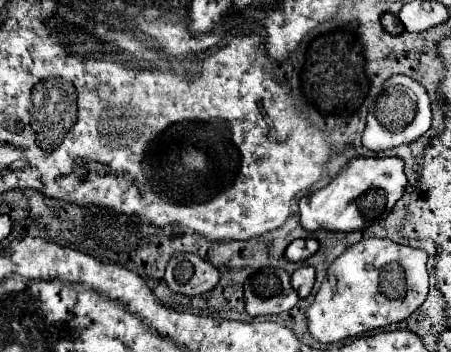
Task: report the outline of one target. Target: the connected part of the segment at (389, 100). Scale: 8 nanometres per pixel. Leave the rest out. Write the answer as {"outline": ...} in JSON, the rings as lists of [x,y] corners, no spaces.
{"outline":[[[391,75],[383,85],[389,87],[385,87],[385,91],[379,95],[373,115],[367,117],[367,127],[363,131],[363,145],[371,151],[407,145],[431,127],[431,101],[425,87],[417,79],[407,75]]]}

